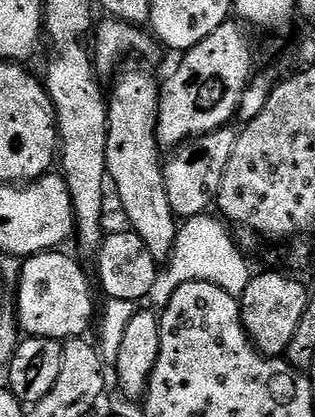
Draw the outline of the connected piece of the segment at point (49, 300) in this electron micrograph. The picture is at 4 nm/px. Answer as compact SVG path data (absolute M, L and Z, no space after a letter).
M64 250L40 252L23 261L20 269L20 288L16 292L16 319L25 337L46 338L65 342L85 335L84 331L98 316L98 304L92 301L94 284L84 268Z

